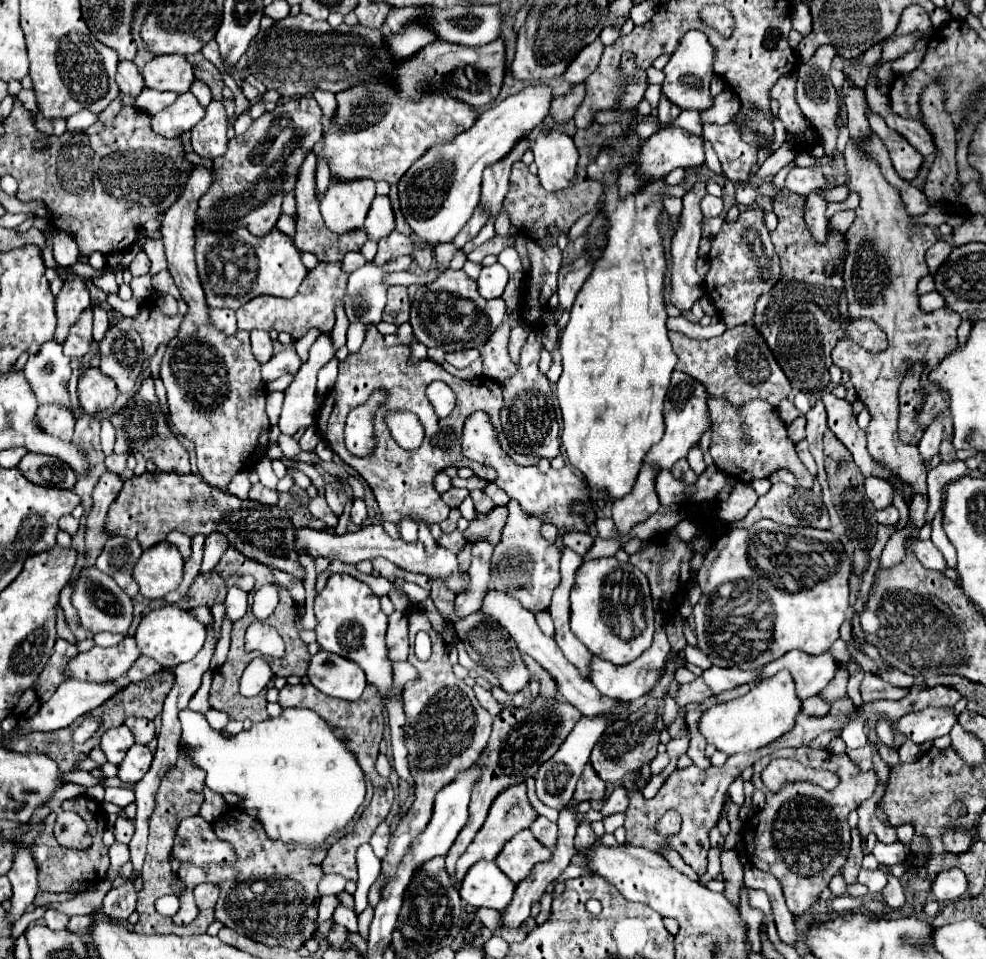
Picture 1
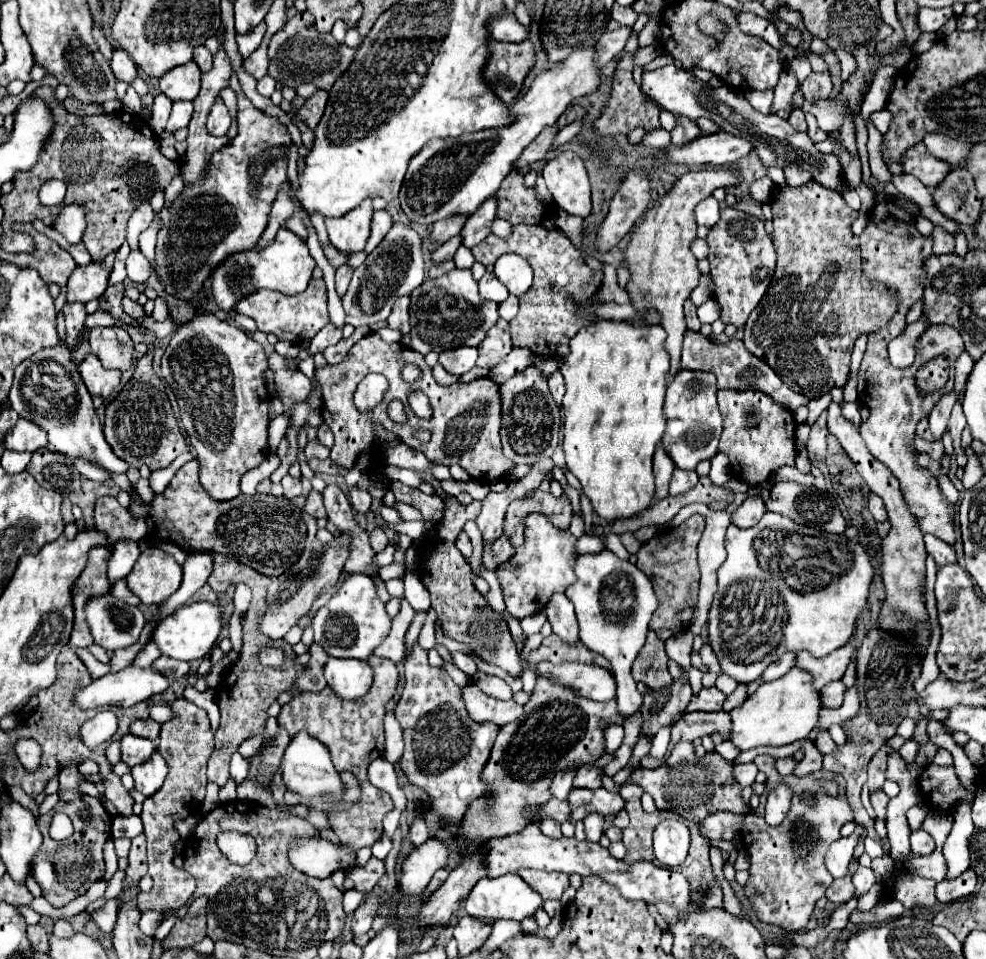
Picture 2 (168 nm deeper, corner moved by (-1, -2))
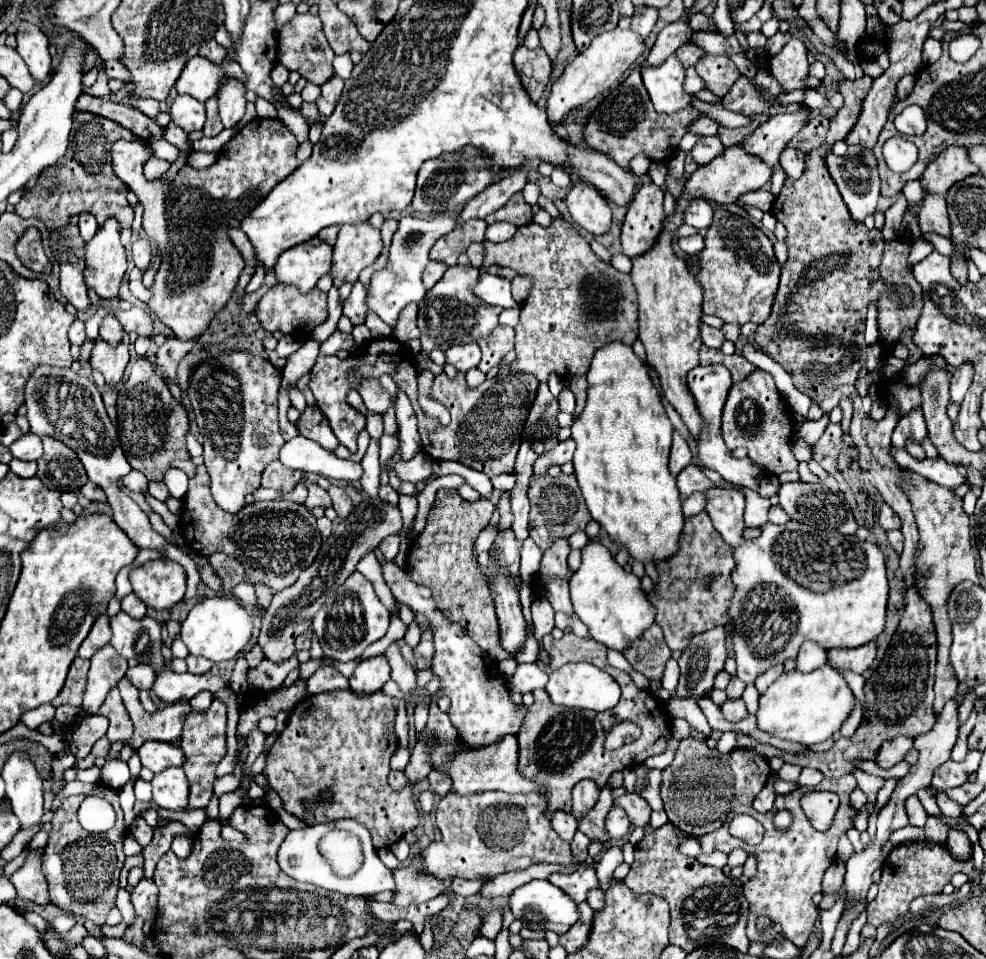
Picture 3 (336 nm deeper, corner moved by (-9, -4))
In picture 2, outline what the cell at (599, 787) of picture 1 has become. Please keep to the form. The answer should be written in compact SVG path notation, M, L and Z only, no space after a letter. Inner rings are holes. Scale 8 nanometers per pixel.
M573 789L569 795L571 805L571 819L561 824L561 832L565 837L573 837L575 823L583 820L589 813L601 813L601 815L617 815L625 803L619 793L611 793L607 789Z

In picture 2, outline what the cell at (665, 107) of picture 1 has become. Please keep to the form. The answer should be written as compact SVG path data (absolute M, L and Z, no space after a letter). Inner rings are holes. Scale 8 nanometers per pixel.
M679 117L679 125L671 131L671 139L677 147L683 147L683 143L691 143L691 139L699 139L699 135L703 133L699 131L697 123L687 117Z

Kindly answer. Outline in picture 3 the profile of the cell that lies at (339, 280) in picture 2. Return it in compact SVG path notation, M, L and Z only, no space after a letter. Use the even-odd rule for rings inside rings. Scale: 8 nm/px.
M357 281L357 283L353 283L351 295L343 303L343 315L347 315L355 325L363 323L365 315L367 315L367 307L363 305L363 295L365 295L365 287L363 287L363 283Z

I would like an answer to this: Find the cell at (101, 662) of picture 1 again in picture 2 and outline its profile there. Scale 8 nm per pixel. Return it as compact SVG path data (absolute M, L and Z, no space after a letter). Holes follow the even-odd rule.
M149 641L149 643L147 643L147 647L145 647L143 651L139 651L139 653L137 653L137 657L135 657L133 665L149 667L149 665L151 665L155 659L159 659L159 657L161 657L159 647L155 647L155 641Z

